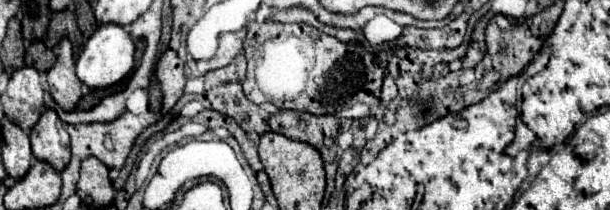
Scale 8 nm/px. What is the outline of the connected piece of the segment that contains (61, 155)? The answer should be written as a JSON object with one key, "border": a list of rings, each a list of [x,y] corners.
{"border":[[[45,111],[39,117],[37,125],[29,133],[29,139],[33,155],[39,161],[53,165],[53,169],[57,171],[63,171],[69,165],[69,135],[55,111]]]}

